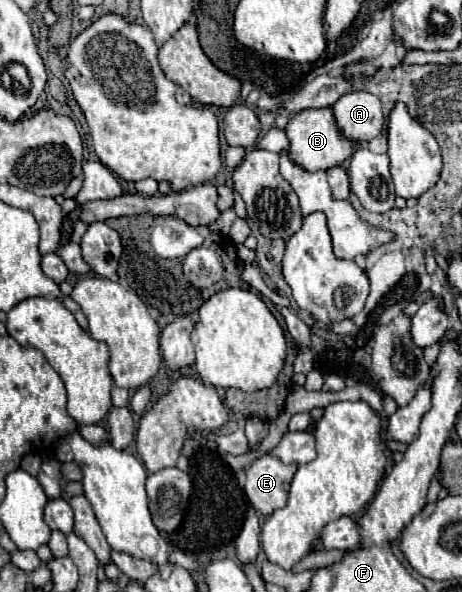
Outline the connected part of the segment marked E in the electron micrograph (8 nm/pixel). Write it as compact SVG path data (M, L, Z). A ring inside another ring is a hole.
M263 454L246 471L243 487L249 504L269 516L277 508L287 504L289 482L297 470L297 464L283 464L273 454Z

